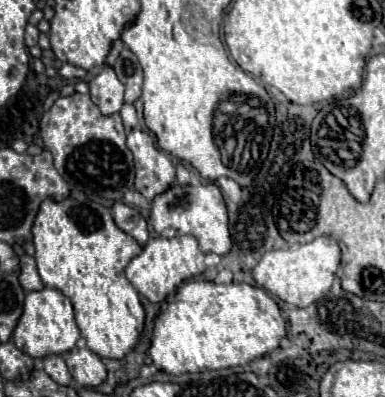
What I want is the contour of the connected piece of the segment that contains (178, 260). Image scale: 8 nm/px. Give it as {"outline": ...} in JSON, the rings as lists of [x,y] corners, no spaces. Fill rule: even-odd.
{"outline":[[[182,235],[182,237],[152,237],[144,247],[142,253],[136,255],[128,267],[126,267],[126,279],[136,287],[140,295],[144,295],[148,301],[158,303],[162,301],[168,293],[172,293],[182,281],[200,275],[206,269],[204,265],[204,253],[198,247],[198,241],[192,235]]]}

